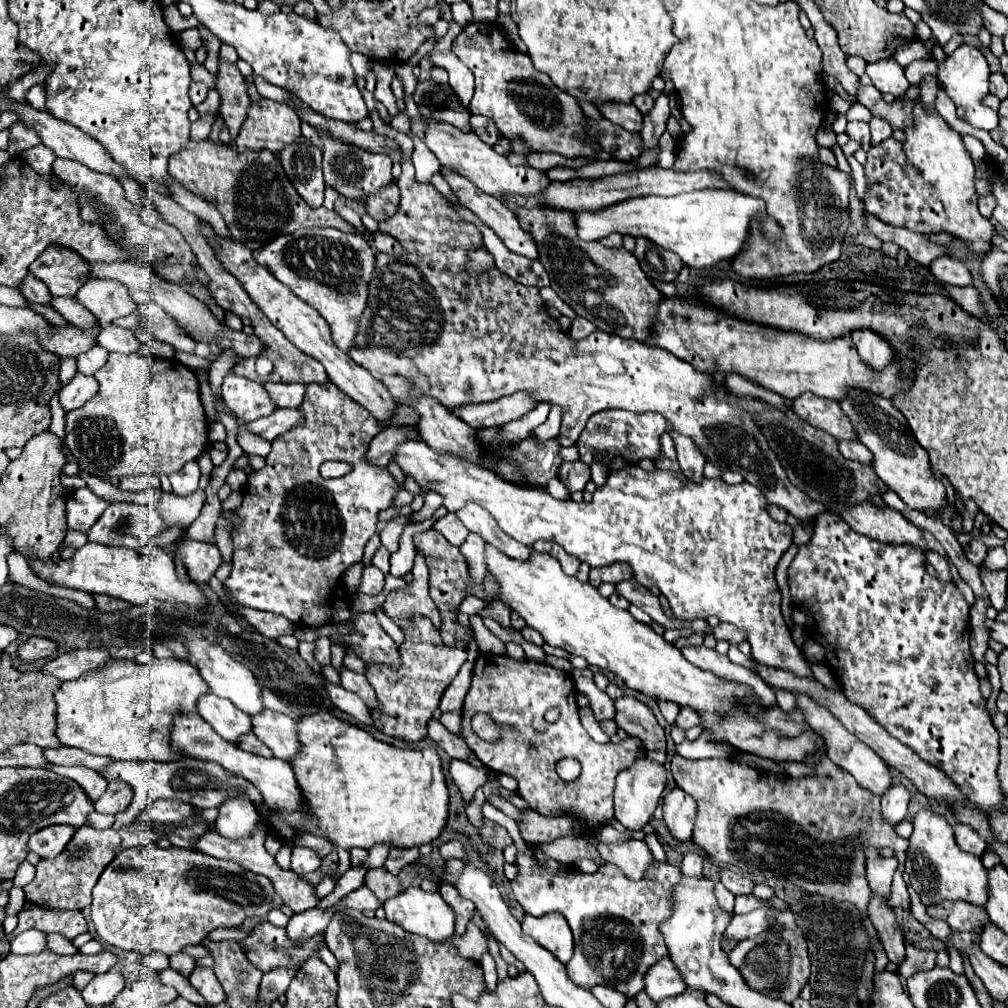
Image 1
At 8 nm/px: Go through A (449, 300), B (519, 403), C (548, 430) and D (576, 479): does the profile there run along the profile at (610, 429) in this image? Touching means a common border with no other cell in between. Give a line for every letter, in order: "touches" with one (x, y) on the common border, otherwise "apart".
A: touches (620, 409)
B: apart
C: apart
D: touches (583, 462)

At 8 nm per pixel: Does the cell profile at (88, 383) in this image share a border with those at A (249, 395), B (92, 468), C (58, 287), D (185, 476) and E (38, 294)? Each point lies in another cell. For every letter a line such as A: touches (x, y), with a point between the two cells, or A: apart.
A: apart
B: touches (90, 398)
C: apart
D: apart
E: apart

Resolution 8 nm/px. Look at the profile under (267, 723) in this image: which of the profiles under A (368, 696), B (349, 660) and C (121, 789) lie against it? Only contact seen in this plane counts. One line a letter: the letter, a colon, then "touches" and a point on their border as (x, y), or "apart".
A: apart
B: apart
C: apart

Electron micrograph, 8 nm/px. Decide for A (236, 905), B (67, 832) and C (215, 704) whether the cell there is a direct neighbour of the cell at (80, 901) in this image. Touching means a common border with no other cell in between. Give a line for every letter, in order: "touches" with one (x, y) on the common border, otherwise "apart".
A: touches (111, 861)
B: touches (62, 850)
C: apart

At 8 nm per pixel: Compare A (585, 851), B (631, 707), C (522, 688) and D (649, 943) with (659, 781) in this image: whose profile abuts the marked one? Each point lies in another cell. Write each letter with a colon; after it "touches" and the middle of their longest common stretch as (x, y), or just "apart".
A: apart
B: touches (652, 759)
C: touches (615, 782)
D: apart

